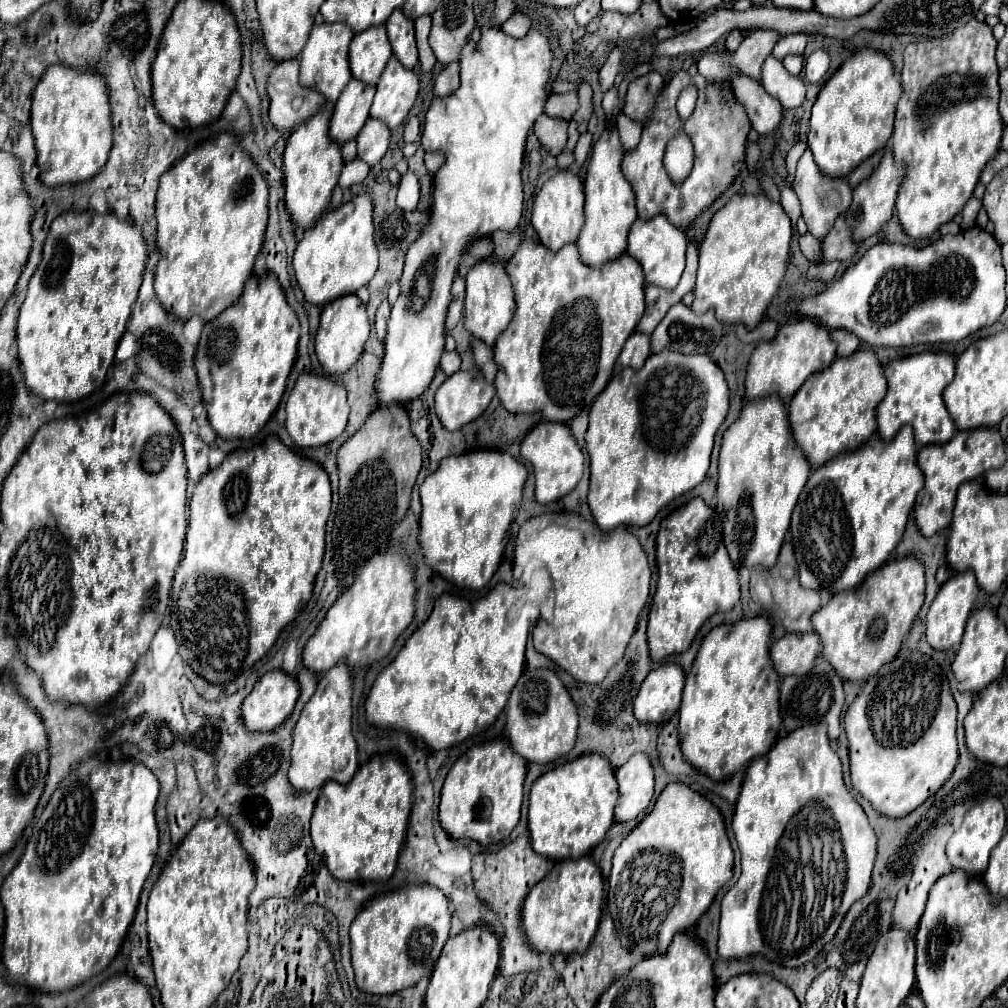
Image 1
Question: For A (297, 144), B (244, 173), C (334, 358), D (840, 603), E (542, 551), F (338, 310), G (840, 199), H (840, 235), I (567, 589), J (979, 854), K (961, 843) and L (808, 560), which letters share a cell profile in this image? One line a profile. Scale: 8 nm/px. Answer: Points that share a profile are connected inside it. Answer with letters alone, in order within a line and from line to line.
A
B
C F
D
E I
G
H
J K
L

